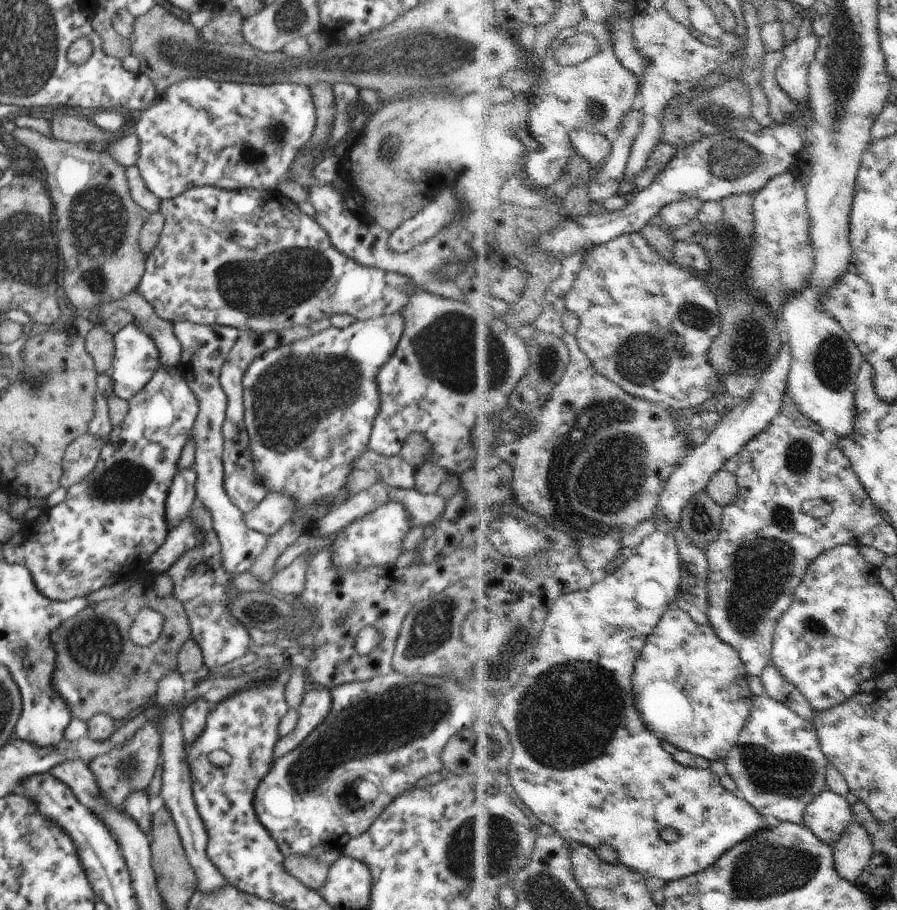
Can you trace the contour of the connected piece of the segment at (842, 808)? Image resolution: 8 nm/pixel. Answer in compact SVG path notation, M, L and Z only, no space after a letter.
M828 788L807 808L806 826L835 847L856 818L848 798Z

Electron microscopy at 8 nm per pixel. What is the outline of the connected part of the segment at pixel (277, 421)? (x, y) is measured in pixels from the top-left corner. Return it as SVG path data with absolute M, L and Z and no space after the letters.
M398 313L374 317L371 319L355 320L350 326L344 328L330 327L302 340L290 342L286 345L280 345L275 349L266 351L256 357L244 371L242 377L243 386L243 423L249 436L249 449L254 465L257 482L263 485L268 493L284 493L291 496L294 502L290 502L291 509L295 513L301 508L312 507L313 502L331 499L332 506L330 511L342 506L350 497L352 497L349 488L346 486L351 473L353 472L352 462L368 448L369 436L373 429L374 419L377 417L381 402L377 383L377 374L384 366L385 362L392 356L396 350L400 337L404 330L403 316Z

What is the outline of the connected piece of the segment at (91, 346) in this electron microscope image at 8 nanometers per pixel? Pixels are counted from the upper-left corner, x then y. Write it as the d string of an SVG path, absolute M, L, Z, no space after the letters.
M101 324L89 332L85 338L85 350L93 358L95 369L103 375L110 374L115 357L113 336Z

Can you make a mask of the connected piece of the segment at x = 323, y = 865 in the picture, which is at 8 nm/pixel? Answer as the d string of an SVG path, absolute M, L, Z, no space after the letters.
M339 849L326 851L320 858L290 855L285 858L283 865L285 871L299 880L307 889L320 892L327 881L331 864L341 855L342 851Z

